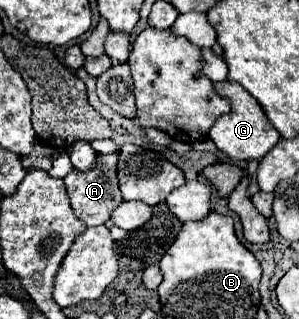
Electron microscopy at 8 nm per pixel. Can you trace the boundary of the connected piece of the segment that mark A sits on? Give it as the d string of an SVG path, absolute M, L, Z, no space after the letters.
M114 151L110 155L96 153L94 165L88 171L78 171L76 167L72 167L72 171L64 177L64 183L66 183L66 189L68 189L68 197L70 197L72 209L74 209L76 217L82 219L88 227L96 227L96 225L106 223L110 219L112 209L122 203L122 195L120 195L118 179L116 179L118 157L120 157L118 151Z

